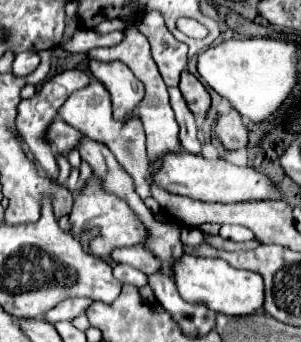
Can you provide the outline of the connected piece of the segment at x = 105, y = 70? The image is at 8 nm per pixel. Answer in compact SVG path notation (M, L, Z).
M89 58L89 70L107 88L117 120L123 120L131 112L137 114L137 104L141 102L145 90L123 62L99 62Z

